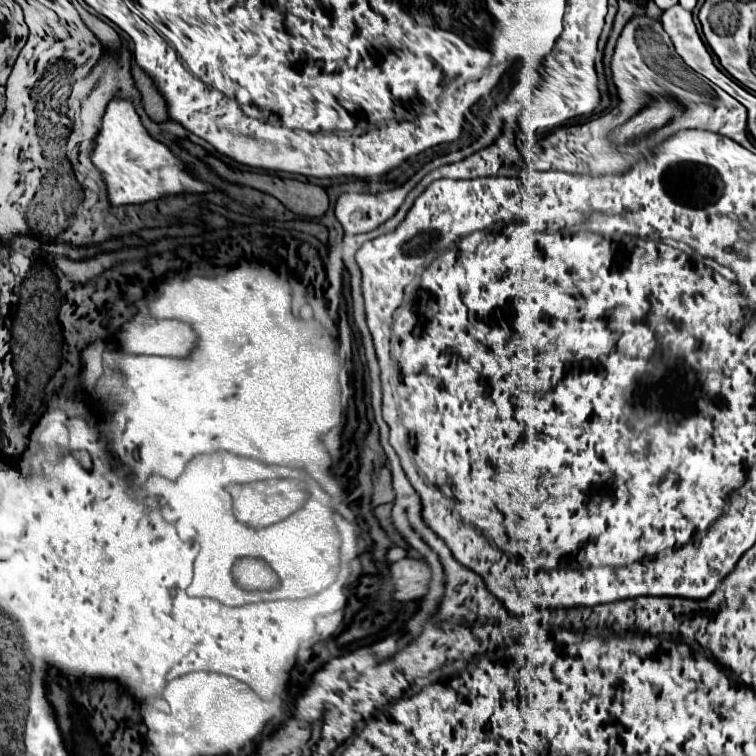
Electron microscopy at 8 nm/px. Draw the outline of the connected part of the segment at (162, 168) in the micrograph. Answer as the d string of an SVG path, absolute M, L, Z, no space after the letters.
M111 100L103 118L101 132L97 136L97 146L93 152L93 164L101 170L109 200L113 206L123 204L143 204L147 200L161 198L165 194L173 196L179 192L205 192L207 186L197 182L183 164L171 154L171 150L155 142L143 128L135 108L127 100Z

